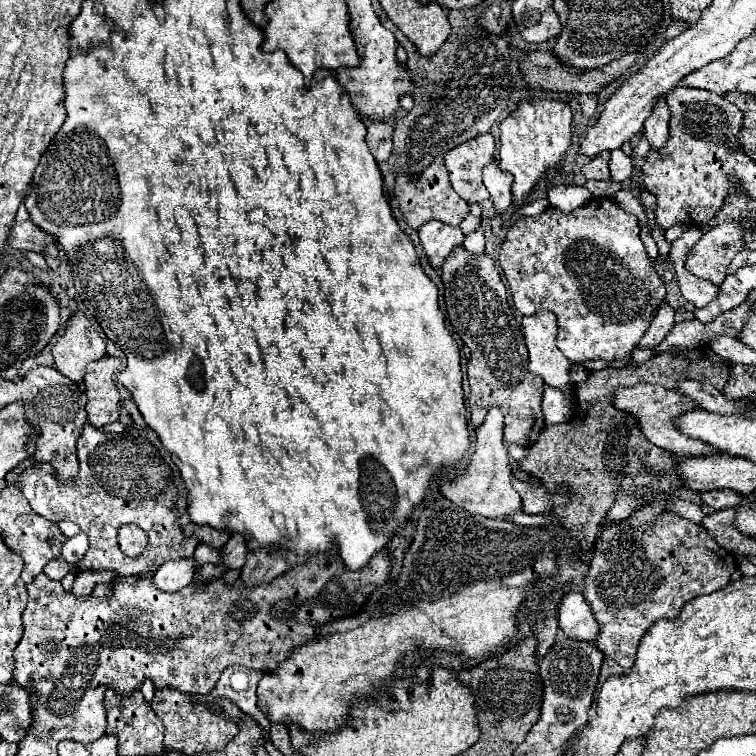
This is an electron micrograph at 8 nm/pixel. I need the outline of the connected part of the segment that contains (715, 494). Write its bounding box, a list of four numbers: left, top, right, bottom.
[700,490,740,510]

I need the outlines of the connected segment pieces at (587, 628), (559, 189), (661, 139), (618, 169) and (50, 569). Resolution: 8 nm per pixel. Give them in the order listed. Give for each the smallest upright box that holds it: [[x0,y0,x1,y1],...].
[[558,592,598,642],[548,185,592,212],[644,98,670,148],[610,148,634,182],[44,558,72,580]]

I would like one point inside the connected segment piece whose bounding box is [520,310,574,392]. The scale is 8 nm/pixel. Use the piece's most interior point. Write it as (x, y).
(539, 331)

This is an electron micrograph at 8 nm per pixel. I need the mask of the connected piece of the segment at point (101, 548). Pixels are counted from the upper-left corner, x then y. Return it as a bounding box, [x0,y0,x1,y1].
[18,422,200,576]

